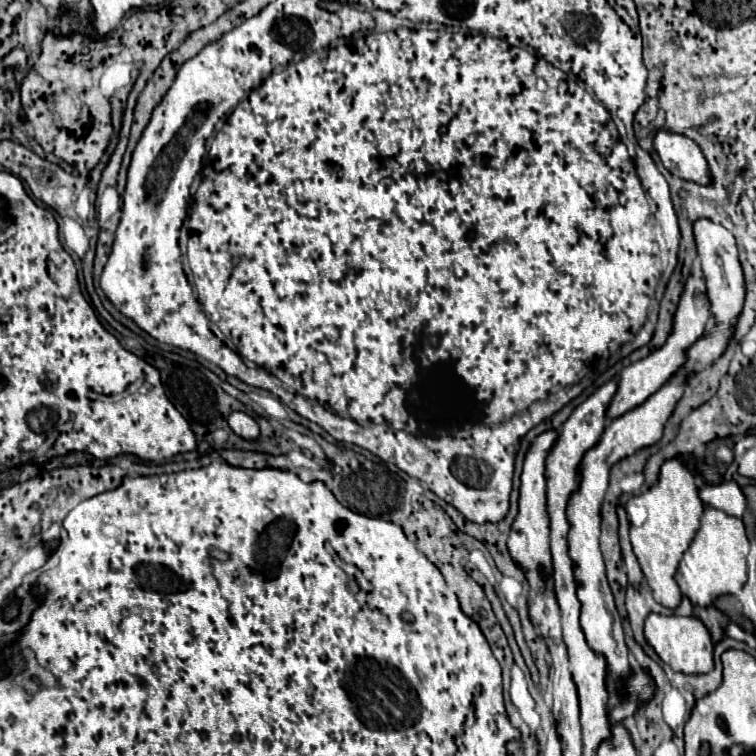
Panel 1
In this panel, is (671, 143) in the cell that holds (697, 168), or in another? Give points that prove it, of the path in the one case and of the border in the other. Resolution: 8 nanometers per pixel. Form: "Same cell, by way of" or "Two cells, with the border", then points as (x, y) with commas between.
Same cell, by way of (683, 156)

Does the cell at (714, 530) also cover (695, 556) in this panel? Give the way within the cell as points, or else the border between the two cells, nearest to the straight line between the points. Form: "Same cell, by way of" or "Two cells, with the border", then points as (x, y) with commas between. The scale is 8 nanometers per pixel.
Same cell, by way of (700, 558)

